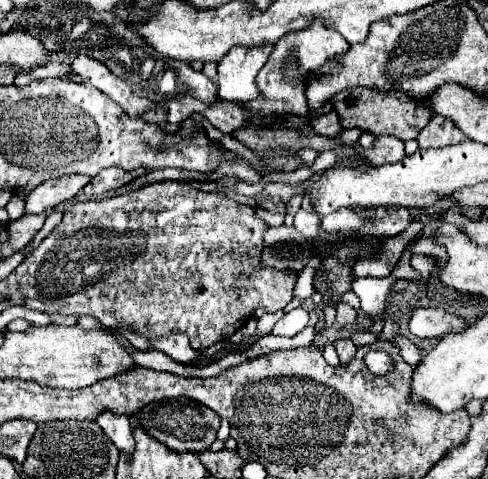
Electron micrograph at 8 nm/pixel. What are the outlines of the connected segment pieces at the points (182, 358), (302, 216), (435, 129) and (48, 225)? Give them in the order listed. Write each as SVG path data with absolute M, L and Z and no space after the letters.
M169 334L169 336L165 336L165 340L157 340L155 348L159 348L171 360L181 362L181 364L189 364L189 362L197 360L197 352L193 348L189 348L187 334Z
M299 210L295 214L295 228L299 230L299 234L303 234L307 240L313 240L321 228L321 218L315 212L307 212L307 210Z
M433 114L429 124L417 136L417 144L423 150L441 148L441 146L449 146L449 144L459 144L463 140L467 140L467 136L463 136L463 132L455 126L455 122L447 120L445 116L439 116L439 114Z
M56 213L48 215L44 222L43 228L41 228L41 230L35 235L35 238L29 243L29 245L34 249L37 248L41 241L45 239L53 231L53 229L60 224L61 220L62 216L57 216Z

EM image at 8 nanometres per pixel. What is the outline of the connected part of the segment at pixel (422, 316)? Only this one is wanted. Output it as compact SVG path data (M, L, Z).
M413 308L409 318L409 332L421 340L437 338L441 340L445 332L463 332L467 320L459 314L453 314L449 308Z

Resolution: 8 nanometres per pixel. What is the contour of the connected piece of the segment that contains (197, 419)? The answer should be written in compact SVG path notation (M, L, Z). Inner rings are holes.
M167 398L153 402L141 408L133 418L145 428L149 436L157 438L167 448L175 452L195 452L195 454L207 450L217 440L217 430L221 424L221 418L215 412L211 412L211 408L191 398Z

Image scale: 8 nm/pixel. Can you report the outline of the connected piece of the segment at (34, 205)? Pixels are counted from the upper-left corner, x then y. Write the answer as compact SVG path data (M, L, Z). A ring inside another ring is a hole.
M71 174L71 176L61 176L55 180L47 180L43 184L39 184L31 194L27 194L27 214L41 214L47 212L63 202L69 202L71 198L77 196L77 192L89 182L89 176L79 176L79 174Z

